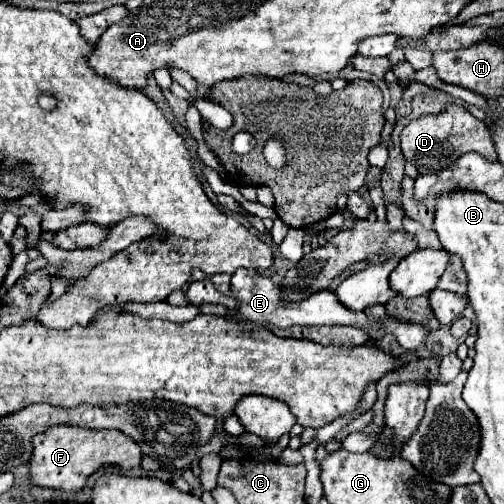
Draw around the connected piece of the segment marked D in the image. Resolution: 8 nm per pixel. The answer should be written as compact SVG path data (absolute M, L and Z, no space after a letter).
M448 105L446 111L438 115L424 115L420 119L410 121L402 129L402 155L408 163L412 163L420 175L436 173L450 167L460 155L476 151L484 155L488 161L496 161L496 149L492 147L492 137L488 135L488 127L478 121L464 107Z

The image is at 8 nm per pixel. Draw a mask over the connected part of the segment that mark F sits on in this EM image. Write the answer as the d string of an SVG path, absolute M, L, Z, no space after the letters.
M54 425L48 431L32 437L30 483L36 487L50 487L62 491L82 491L88 477L100 467L132 469L142 459L138 443L114 429L82 429L74 425Z

